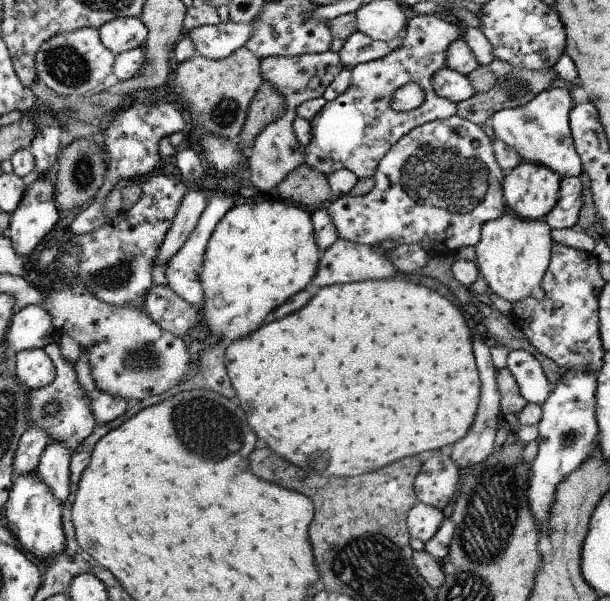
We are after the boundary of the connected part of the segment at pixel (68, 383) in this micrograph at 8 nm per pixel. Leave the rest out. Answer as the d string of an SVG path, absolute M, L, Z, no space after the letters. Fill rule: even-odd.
M57 342L46 345L44 350L51 356L52 362L56 364L56 377L48 386L31 391L29 395L29 423L31 426L43 428L50 437L50 443L64 443L73 452L93 435L97 426L96 418L92 414L89 398L77 379L75 364L64 358ZM49 402L57 402L60 405L56 414L48 414L44 410Z

